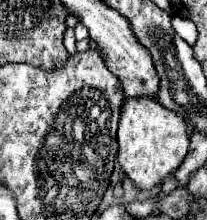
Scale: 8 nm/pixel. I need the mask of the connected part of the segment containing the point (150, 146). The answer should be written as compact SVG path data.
M126 98L118 124L118 162L138 190L164 182L188 154L188 130L180 116L160 106L156 98Z

